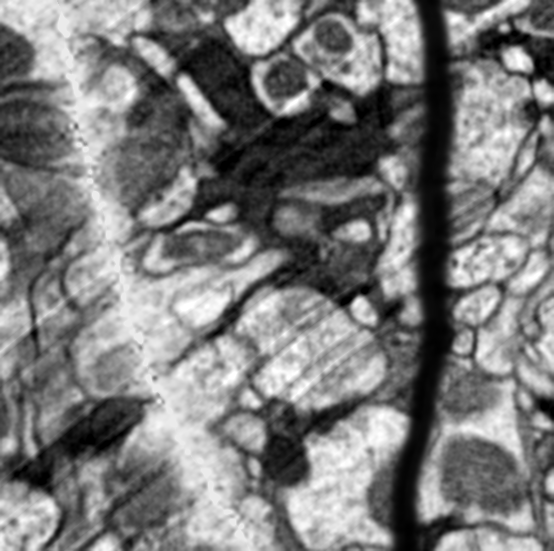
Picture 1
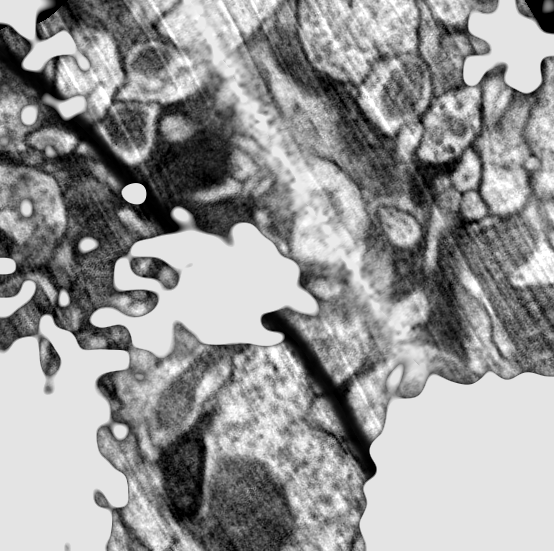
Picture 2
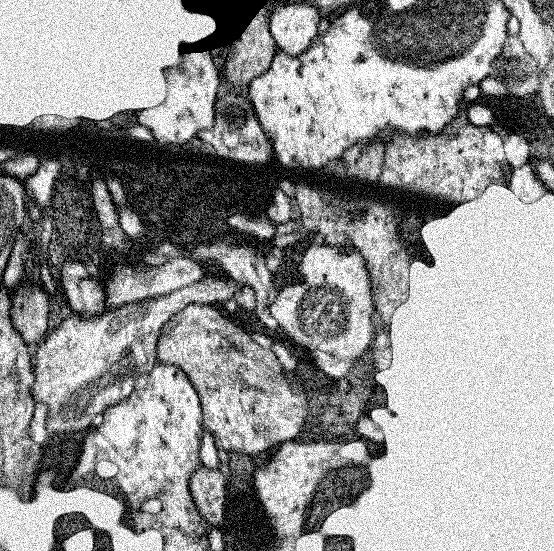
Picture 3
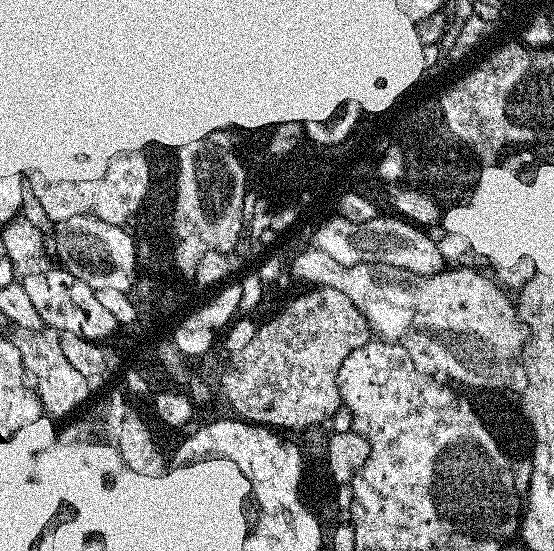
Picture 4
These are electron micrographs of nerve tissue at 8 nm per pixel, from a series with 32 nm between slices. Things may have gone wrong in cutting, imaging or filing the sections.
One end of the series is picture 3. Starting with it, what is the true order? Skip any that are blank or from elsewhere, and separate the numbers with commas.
3, 2, 4, 1

